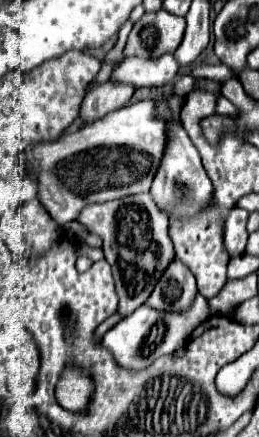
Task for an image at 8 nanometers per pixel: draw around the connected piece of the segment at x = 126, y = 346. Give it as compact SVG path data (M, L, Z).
M198 294L198 298L194 298L194 306L190 306L190 310L186 314L174 314L174 312L164 312L164 310L154 310L150 306L142 306L134 314L126 316L122 322L118 322L114 328L110 328L104 334L102 344L114 354L114 358L120 366L130 368L130 370L144 370L156 358L160 358L164 354L172 354L174 350L184 346L184 342L188 340L192 330L196 326L200 326L208 316L210 316L208 302L200 294Z

